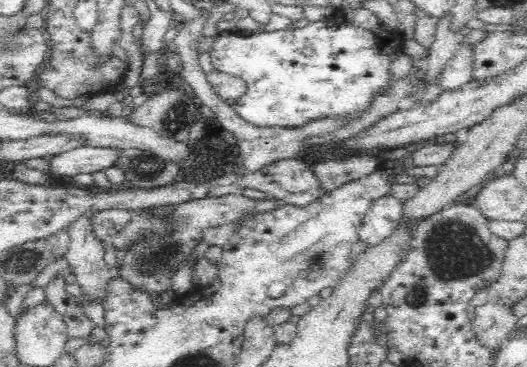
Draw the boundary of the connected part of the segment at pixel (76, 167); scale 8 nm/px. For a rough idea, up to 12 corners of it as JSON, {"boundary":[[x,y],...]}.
{"boundary":[[82,145],[49,158],[52,177],[113,166],[121,148]]}

